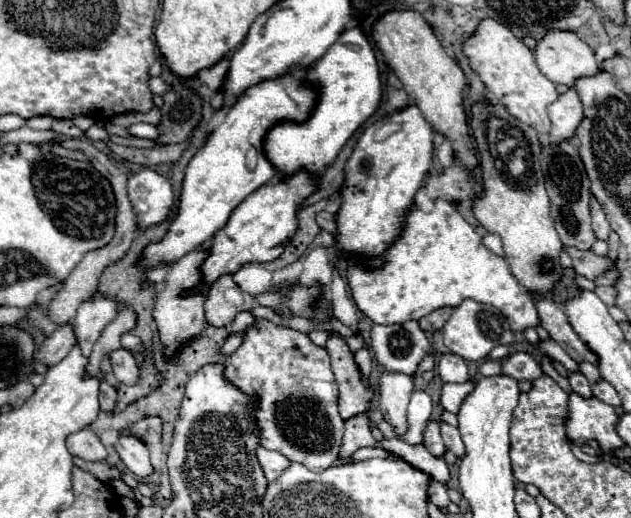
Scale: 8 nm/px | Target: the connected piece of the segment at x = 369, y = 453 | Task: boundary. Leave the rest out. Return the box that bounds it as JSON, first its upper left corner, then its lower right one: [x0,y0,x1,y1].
[352,447,400,461]

